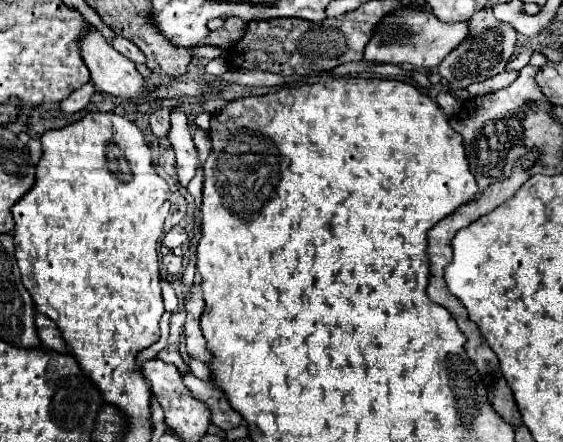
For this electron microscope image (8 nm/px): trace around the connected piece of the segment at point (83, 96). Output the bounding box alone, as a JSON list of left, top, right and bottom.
[61,82,95,114]

